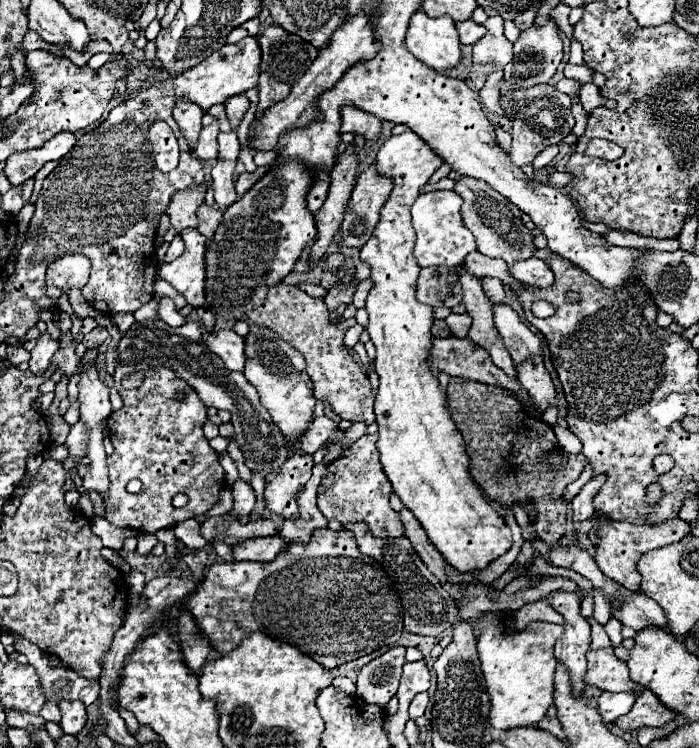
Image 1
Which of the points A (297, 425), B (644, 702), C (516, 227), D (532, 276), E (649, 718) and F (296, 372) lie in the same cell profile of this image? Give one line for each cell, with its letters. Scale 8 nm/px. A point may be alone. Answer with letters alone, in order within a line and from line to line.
A F
B E
C
D

